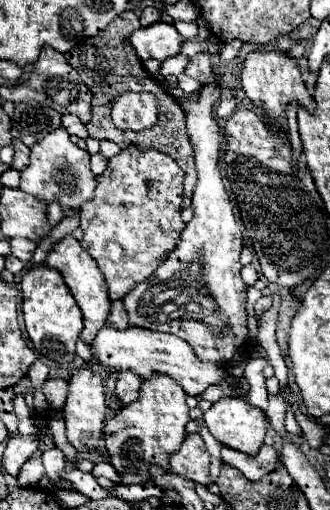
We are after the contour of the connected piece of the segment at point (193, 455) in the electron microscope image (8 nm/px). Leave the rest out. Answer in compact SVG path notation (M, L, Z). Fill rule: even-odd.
M198 433L188 435L178 453L170 459L170 471L192 479L202 485L210 485L210 453Z

